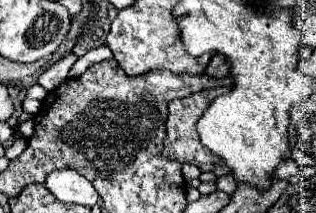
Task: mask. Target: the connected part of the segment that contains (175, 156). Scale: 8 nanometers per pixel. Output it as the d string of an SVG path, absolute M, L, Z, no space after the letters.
M215 87L215 89L205 89L205 91L199 91L195 95L189 95L187 99L177 99L177 101L171 101L169 103L169 119L167 119L167 137L165 137L165 149L163 149L163 155L173 159L173 161L179 161L179 163L193 163L197 165L201 171L213 171L217 177L219 175L225 175L229 173L227 165L223 165L223 161L219 161L211 151L207 151L199 139L199 133L197 133L197 119L203 115L203 111L211 105L211 101L223 93L227 93L229 89L227 87Z

